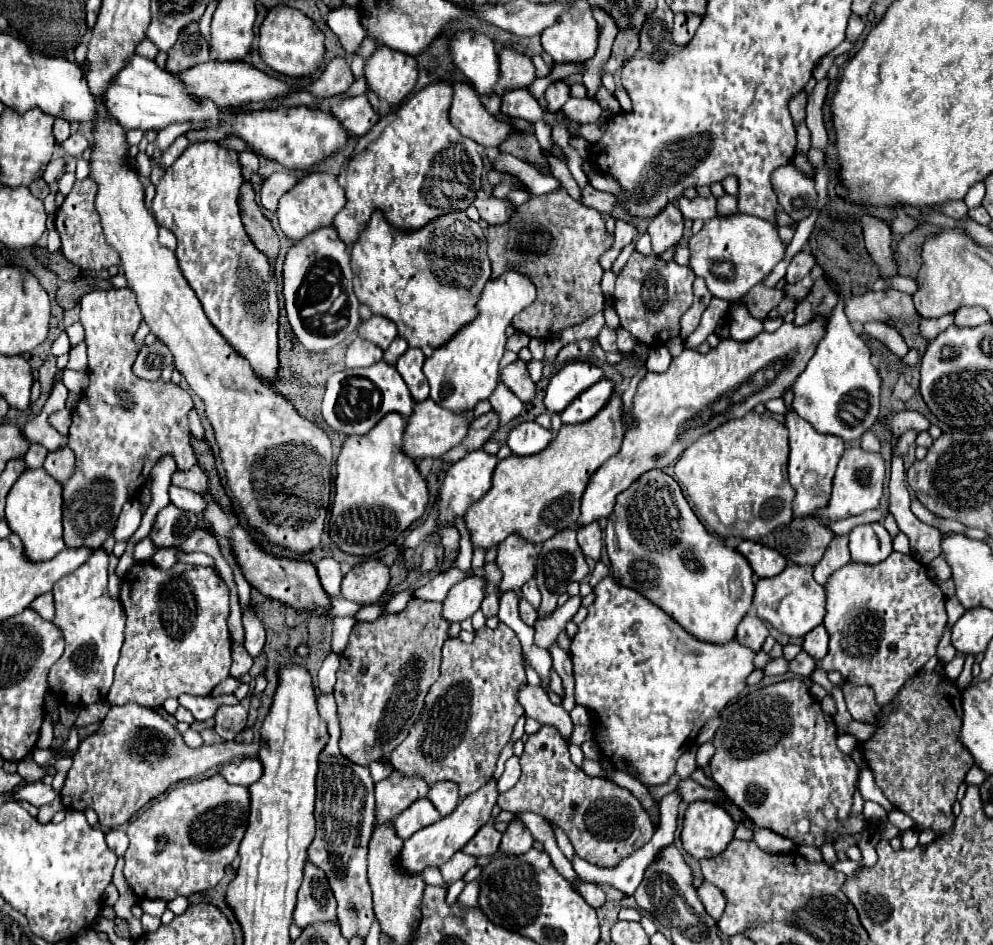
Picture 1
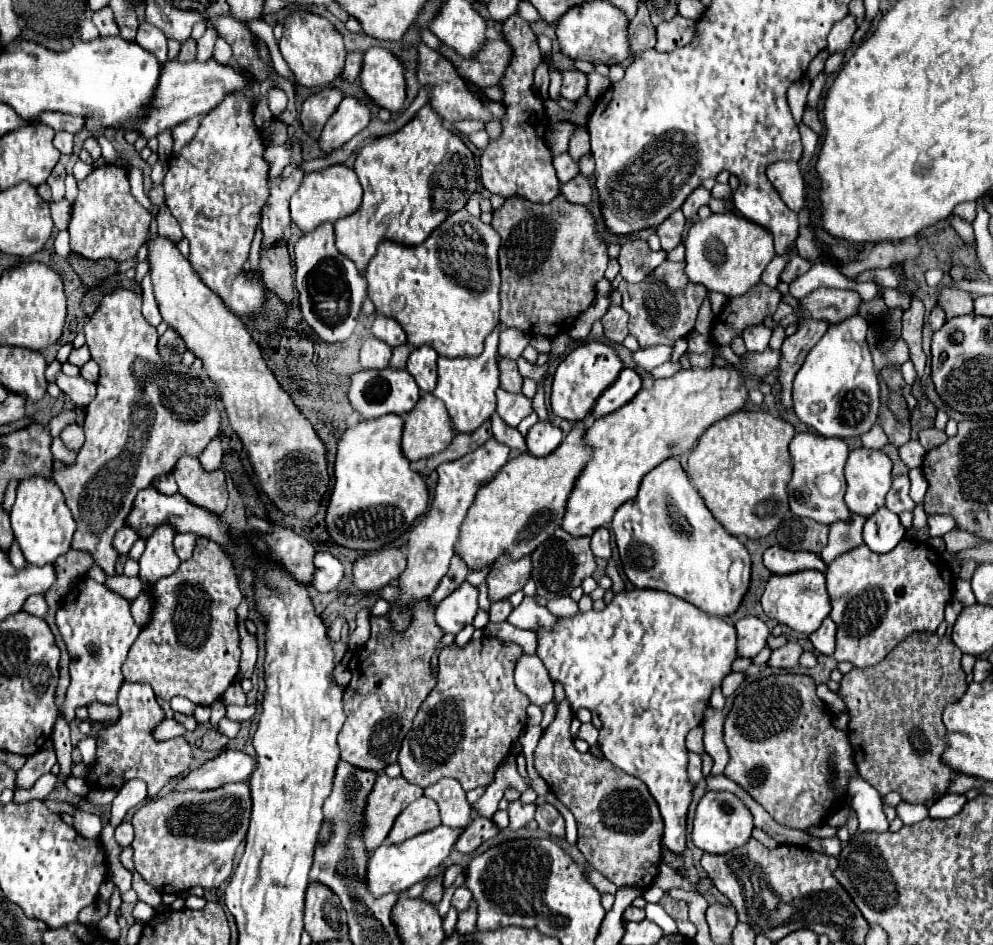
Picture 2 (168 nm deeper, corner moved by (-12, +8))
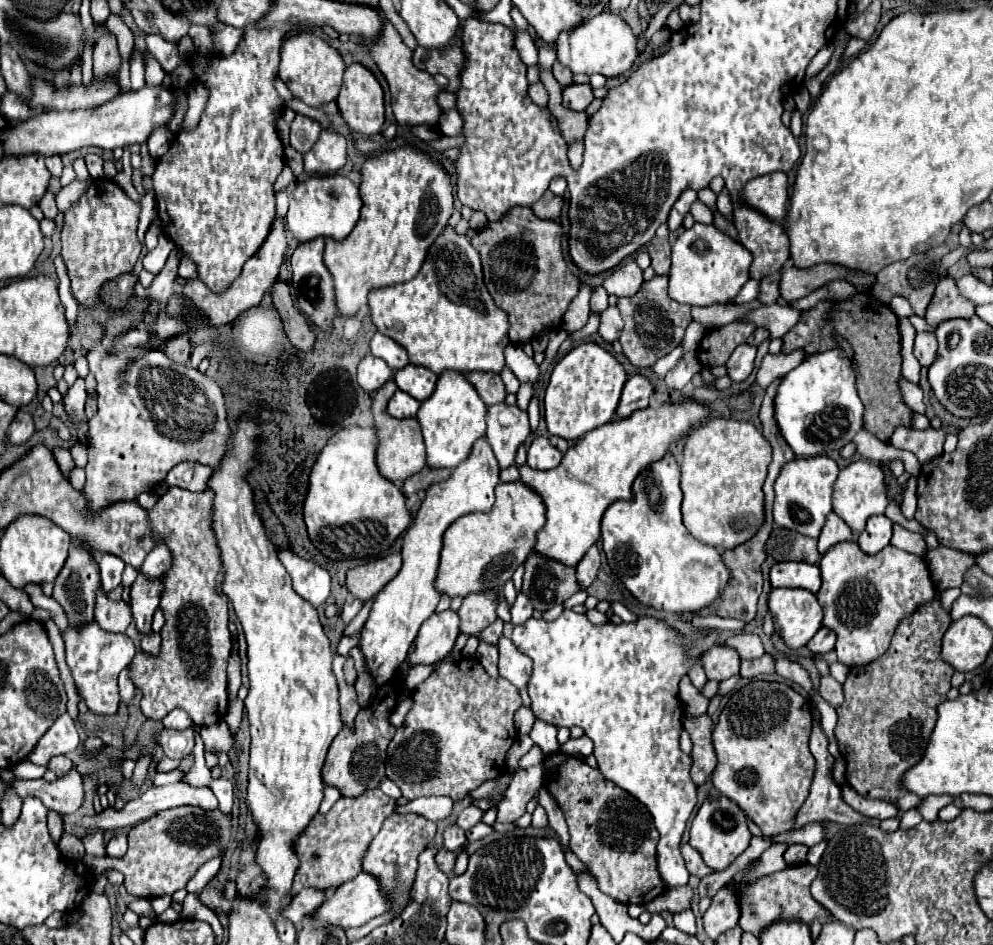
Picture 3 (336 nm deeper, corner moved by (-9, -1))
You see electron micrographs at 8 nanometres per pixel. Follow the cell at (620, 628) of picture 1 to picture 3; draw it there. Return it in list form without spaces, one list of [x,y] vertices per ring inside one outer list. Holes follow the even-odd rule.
[[[564,610],[556,620],[552,622],[546,622],[546,620],[536,620],[536,618],[530,618],[526,620],[524,624],[520,626],[514,626],[512,630],[512,642],[526,654],[532,658],[532,674],[530,674],[530,680],[528,680],[528,696],[532,700],[532,712],[538,720],[544,720],[556,728],[560,726],[566,726],[566,728],[572,728],[572,726],[580,726],[584,730],[584,734],[594,742],[594,756],[596,756],[596,762],[598,762],[598,770],[602,772],[602,776],[606,776],[606,780],[618,784],[618,788],[630,792],[634,798],[638,798],[652,814],[654,818],[654,824],[656,824],[656,830],[660,832],[660,842],[658,842],[658,870],[662,874],[662,880],[666,882],[666,886],[670,888],[676,888],[676,886],[684,886],[688,882],[688,870],[684,866],[684,858],[680,854],[680,840],[682,840],[682,834],[684,834],[684,826],[686,826],[686,820],[690,818],[694,806],[696,806],[696,784],[690,780],[690,768],[692,768],[692,758],[688,754],[684,754],[680,750],[680,744],[678,744],[678,738],[680,738],[680,730],[682,730],[682,704],[680,704],[680,698],[678,698],[678,682],[684,674],[688,674],[688,664],[694,660],[694,662],[700,662],[698,656],[692,658],[684,652],[682,648],[682,636],[676,634],[676,630],[672,630],[670,626],[666,626],[662,620],[656,620],[656,618],[638,618],[638,622],[634,624],[612,624],[612,622],[606,622],[602,626],[594,626],[584,614],[576,614],[574,610]]]

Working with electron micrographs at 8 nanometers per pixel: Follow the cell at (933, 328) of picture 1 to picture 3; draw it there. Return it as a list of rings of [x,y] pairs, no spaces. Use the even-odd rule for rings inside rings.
[[[944,276],[940,278],[934,298],[926,310],[926,320],[928,324],[938,326],[940,322],[950,318],[972,318],[974,310],[976,310],[976,304],[958,292],[956,280],[950,276]]]

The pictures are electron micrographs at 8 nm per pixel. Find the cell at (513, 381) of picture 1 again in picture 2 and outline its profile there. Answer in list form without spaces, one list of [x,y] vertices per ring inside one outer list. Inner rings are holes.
[[[501,357],[499,359],[499,369],[501,369],[501,387],[511,393],[521,393],[523,387],[523,377],[517,369],[517,361]]]

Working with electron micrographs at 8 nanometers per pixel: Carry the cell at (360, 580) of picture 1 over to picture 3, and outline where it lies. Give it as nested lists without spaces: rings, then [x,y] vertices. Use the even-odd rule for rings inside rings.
[[[388,554],[368,564],[356,566],[346,574],[346,588],[352,592],[354,598],[366,602],[374,598],[398,574],[400,566],[402,566],[400,554]]]

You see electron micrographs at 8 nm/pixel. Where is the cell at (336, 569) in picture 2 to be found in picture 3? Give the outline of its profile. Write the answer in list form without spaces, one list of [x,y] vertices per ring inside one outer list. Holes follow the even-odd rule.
[[[280,550],[278,556],[292,578],[294,590],[316,608],[322,606],[330,596],[330,574],[322,566],[304,560],[290,550]]]

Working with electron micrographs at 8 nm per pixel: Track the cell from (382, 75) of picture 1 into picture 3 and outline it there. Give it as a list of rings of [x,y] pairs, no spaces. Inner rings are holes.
[[[362,64],[346,68],[336,104],[352,132],[366,138],[380,132],[384,124],[384,92],[372,72]]]

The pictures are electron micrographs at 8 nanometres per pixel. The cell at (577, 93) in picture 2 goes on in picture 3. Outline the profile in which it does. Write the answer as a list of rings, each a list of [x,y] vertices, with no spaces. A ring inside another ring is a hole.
[[[572,84],[562,90],[562,98],[564,98],[566,108],[576,110],[576,112],[584,112],[592,104],[594,94],[592,94],[590,84]]]

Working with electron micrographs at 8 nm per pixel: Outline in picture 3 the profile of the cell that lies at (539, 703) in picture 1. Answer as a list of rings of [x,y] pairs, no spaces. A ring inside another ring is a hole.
[[[502,636],[502,640],[498,640],[496,646],[498,646],[500,676],[506,678],[516,688],[526,688],[526,682],[532,672],[532,660],[526,658],[522,652],[518,652],[514,642],[506,636]]]

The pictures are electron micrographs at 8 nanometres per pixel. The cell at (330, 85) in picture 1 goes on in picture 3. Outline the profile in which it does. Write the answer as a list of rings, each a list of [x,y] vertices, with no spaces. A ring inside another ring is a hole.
[[[296,114],[294,122],[290,124],[290,146],[294,150],[298,150],[300,154],[306,154],[318,140],[320,132],[322,132],[322,128],[318,122],[314,122],[302,114]]]

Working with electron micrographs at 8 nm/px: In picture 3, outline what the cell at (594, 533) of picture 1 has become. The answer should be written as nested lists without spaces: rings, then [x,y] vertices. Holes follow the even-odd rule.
[[[592,546],[584,558],[576,564],[576,580],[580,584],[580,590],[588,590],[588,586],[596,580],[596,572],[600,568],[600,550]]]

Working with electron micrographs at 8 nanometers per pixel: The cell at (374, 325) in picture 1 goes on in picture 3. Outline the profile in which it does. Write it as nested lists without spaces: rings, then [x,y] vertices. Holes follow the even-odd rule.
[[[380,332],[374,334],[374,338],[370,342],[370,348],[372,348],[372,354],[376,358],[382,358],[394,372],[408,364],[406,350],[400,344],[396,344],[394,340],[390,340],[384,334],[380,334]]]

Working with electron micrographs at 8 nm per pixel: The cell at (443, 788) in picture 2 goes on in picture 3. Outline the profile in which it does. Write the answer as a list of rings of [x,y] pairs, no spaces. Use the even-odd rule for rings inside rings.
[[[454,824],[446,828],[444,832],[444,848],[450,852],[458,852],[466,844],[466,836],[462,828],[456,828]]]

